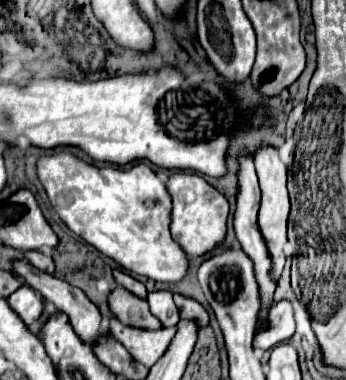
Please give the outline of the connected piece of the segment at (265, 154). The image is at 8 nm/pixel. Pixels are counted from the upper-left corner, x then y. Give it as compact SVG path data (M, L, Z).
M261 148L255 154L255 168L261 186L261 208L259 208L259 228L267 240L269 254L273 258L273 276L275 280L281 276L281 268L285 264L285 244L287 244L287 216L289 216L289 192L287 192L287 166L279 160L275 148Z

